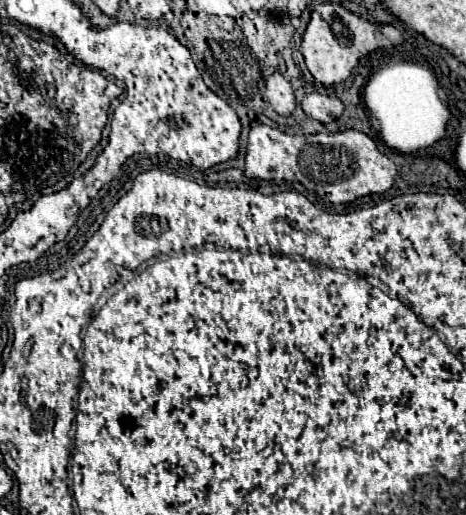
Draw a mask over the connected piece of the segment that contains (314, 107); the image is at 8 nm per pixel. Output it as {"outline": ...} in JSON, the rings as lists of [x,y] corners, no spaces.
{"outline":[[[311,93],[311,95],[305,95],[303,99],[303,111],[311,119],[317,119],[321,123],[331,123],[333,119],[341,117],[343,103],[337,97]]]}

